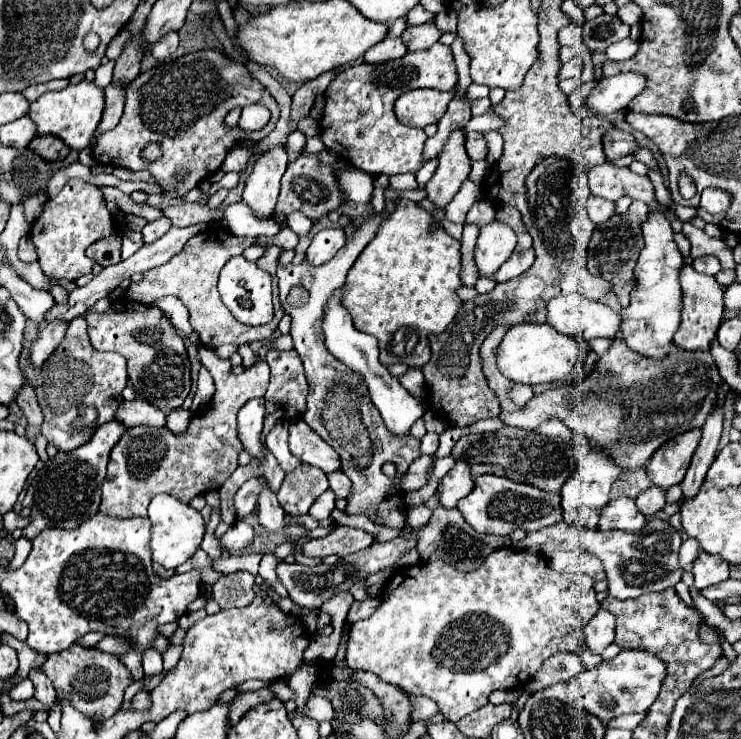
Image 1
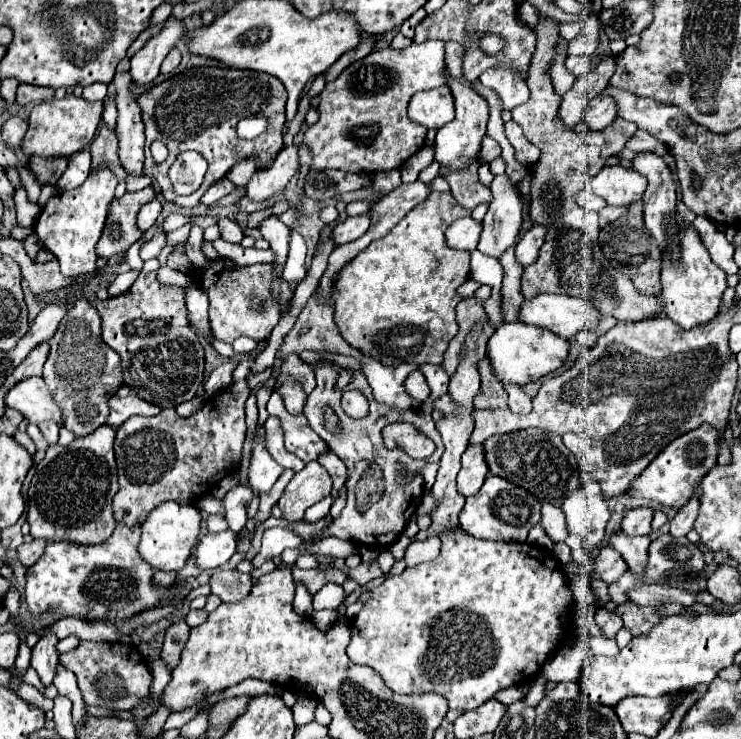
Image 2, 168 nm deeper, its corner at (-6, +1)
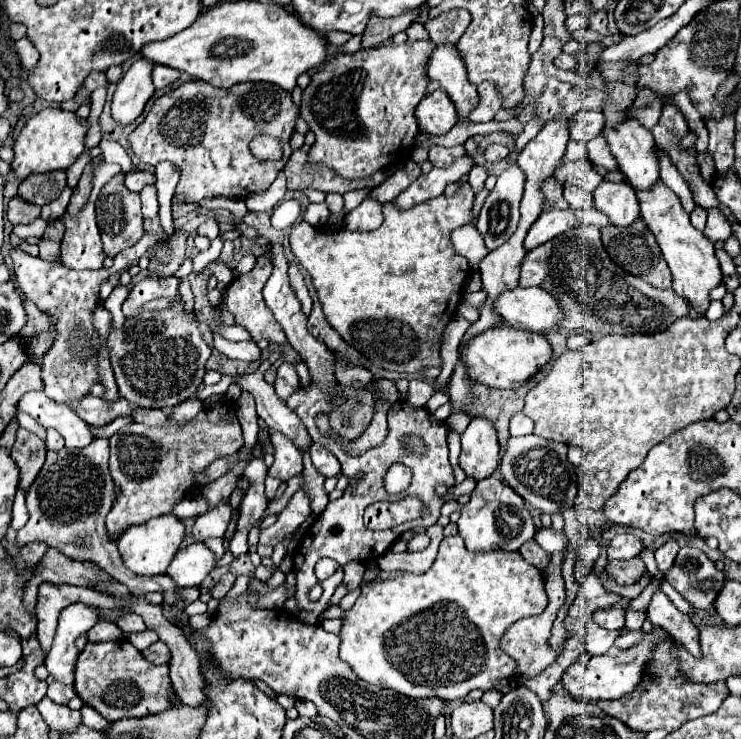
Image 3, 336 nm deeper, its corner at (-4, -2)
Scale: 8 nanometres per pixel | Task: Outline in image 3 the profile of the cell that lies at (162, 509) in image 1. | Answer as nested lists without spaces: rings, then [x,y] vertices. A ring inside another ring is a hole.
[[[167,514],[167,516],[151,518],[139,526],[131,526],[117,540],[117,548],[119,548],[121,558],[129,570],[133,570],[135,574],[153,576],[153,574],[165,574],[167,572],[167,566],[171,564],[171,558],[175,558],[183,538],[185,538],[183,522],[179,518],[175,518],[173,514]]]

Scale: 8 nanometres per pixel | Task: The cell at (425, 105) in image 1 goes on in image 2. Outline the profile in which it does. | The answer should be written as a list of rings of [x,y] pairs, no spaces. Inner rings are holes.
[[[441,85],[437,89],[415,93],[409,103],[409,117],[427,129],[441,129],[445,123],[453,121],[455,107],[449,87]]]

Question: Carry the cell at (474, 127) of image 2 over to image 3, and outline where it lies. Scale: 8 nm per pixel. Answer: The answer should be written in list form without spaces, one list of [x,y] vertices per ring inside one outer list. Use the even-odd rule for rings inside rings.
[[[437,46],[429,58],[427,74],[449,94],[457,108],[459,122],[469,122],[471,110],[475,110],[479,104],[479,94],[477,88],[467,80],[465,64],[457,52],[457,46]]]

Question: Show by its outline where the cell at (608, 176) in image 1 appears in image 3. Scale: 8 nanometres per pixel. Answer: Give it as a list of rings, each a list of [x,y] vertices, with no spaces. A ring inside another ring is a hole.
[[[603,180],[595,188],[595,206],[615,226],[631,226],[639,218],[639,200],[627,182]]]

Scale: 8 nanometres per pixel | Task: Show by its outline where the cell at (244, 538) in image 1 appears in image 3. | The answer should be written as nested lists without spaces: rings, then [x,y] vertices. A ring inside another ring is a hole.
[[[203,542],[189,544],[187,548],[179,550],[173,558],[167,574],[175,580],[177,586],[199,586],[213,570],[217,568],[217,556],[211,548]]]

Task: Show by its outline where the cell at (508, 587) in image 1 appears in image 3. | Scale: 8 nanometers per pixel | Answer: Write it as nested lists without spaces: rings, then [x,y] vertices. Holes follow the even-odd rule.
[[[455,534],[455,536],[441,540],[439,554],[437,554],[433,566],[425,574],[417,576],[417,574],[405,572],[397,578],[389,578],[385,582],[371,582],[369,586],[361,588],[361,596],[357,598],[355,606],[343,614],[343,628],[339,632],[339,636],[341,636],[341,660],[345,660],[361,680],[365,680],[369,684],[383,686],[383,688],[391,688],[403,696],[409,696],[409,698],[431,698],[437,692],[459,692],[461,698],[465,698],[465,694],[469,694],[471,690],[487,692],[487,690],[495,688],[501,680],[513,680],[515,678],[515,660],[509,654],[503,654],[499,642],[501,642],[503,634],[507,632],[507,628],[511,624],[515,624],[515,620],[521,620],[527,616],[537,616],[545,608],[547,608],[547,594],[545,594],[543,574],[539,572],[539,568],[525,562],[519,552],[505,552],[505,550],[471,552],[465,548],[463,538],[459,538],[459,534]]]

